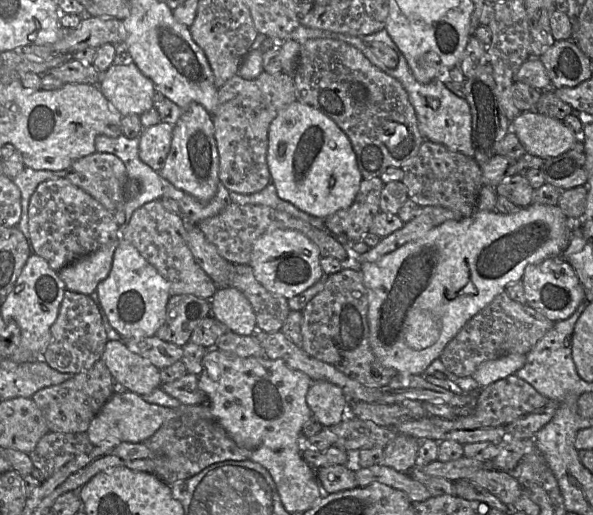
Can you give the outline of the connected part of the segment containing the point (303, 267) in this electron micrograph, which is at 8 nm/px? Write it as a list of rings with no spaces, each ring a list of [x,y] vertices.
[[[273,229],[254,242],[249,266],[252,267],[256,279],[267,291],[290,299],[323,278],[320,259],[317,246],[301,232],[291,229]]]

